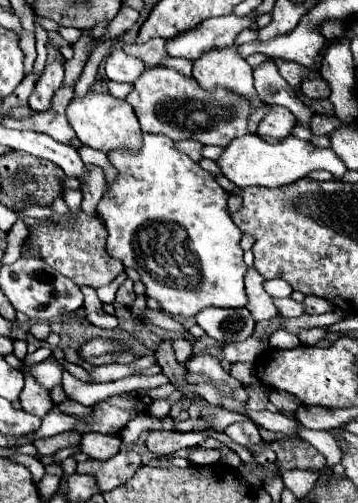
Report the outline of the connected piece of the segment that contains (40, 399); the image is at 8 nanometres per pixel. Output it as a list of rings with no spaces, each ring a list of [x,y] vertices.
[[[25,373],[25,387],[21,391],[21,407],[23,407],[23,411],[29,411],[31,415],[39,415],[39,417],[45,417],[45,413],[53,409],[49,389],[43,387],[29,373]]]

